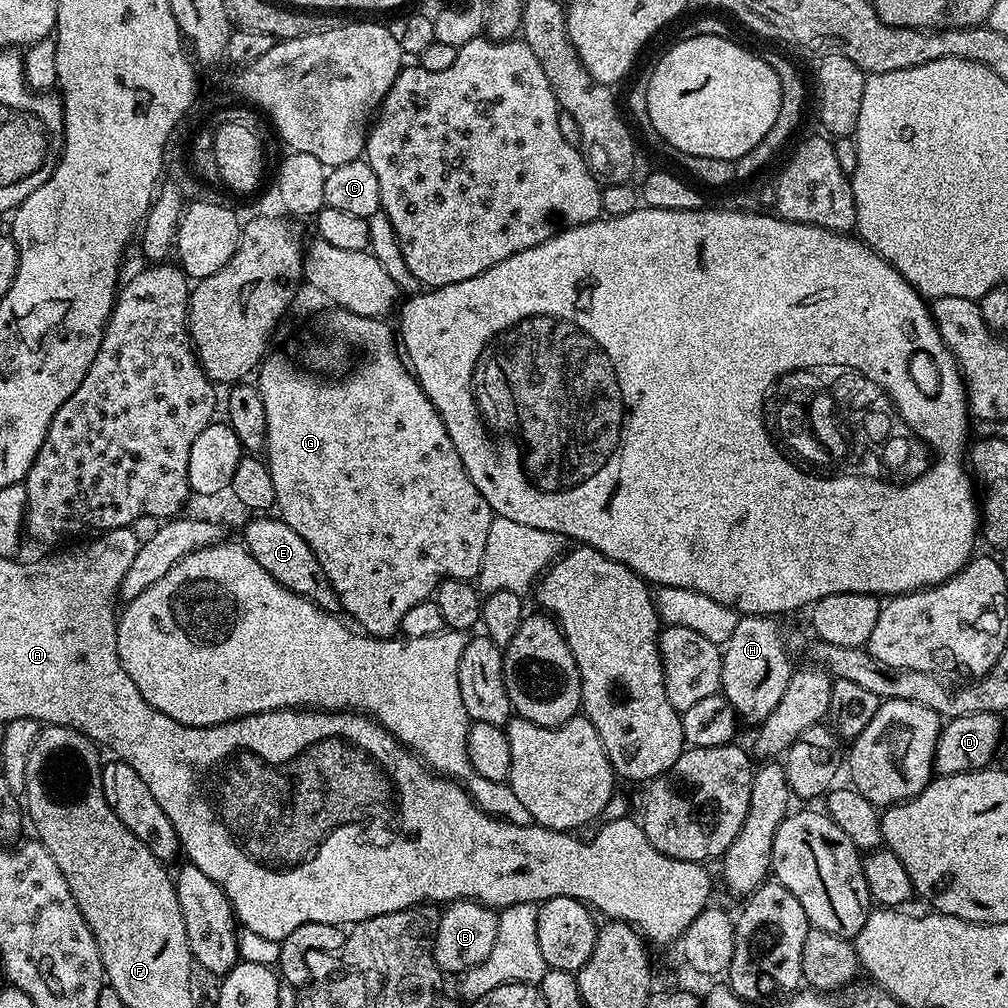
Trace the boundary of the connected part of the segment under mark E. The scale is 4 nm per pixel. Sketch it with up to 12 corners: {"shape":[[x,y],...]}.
{"shape":[[252,518],[242,543],[286,590],[339,613],[314,550],[285,520]]}

